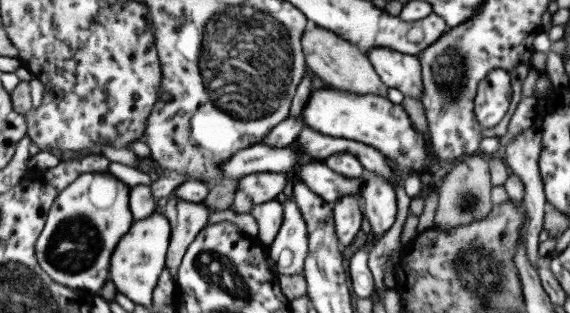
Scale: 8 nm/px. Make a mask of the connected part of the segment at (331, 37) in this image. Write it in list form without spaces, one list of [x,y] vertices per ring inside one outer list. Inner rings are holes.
[[[318,26],[312,30],[305,30],[301,36],[301,45],[306,66],[320,78],[322,85],[361,95],[370,93],[386,97],[388,87],[378,76],[368,55],[335,32]]]

